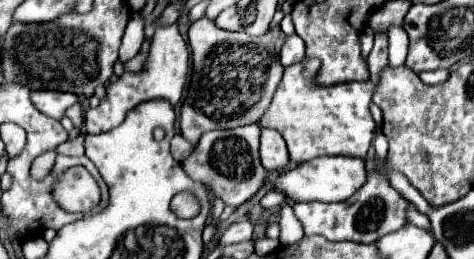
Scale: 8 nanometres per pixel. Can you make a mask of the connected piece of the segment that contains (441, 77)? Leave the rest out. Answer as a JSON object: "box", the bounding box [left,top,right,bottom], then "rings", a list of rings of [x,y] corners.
{"box":[418,68,450,84],"rings":[[[438,68],[438,70],[430,70],[430,72],[420,72],[418,74],[426,84],[440,84],[450,76],[450,70],[446,68]]]}

